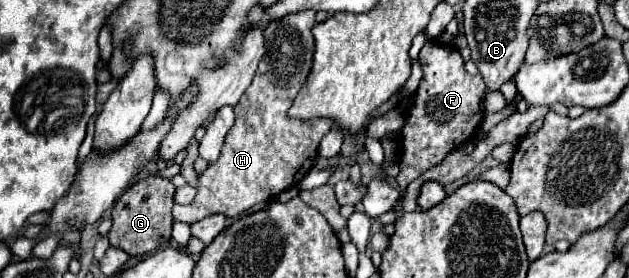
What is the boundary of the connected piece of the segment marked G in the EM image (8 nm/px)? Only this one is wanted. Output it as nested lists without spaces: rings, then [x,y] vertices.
[[[159,175],[145,177],[129,187],[115,203],[111,211],[113,227],[109,233],[109,243],[117,249],[127,251],[131,257],[147,255],[165,245],[171,239],[171,207],[175,205],[175,185],[171,179],[163,179]]]

